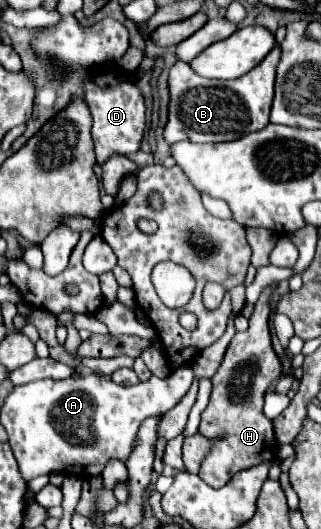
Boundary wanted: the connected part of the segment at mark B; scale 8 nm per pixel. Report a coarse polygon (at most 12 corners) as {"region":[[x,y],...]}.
{"region":[[276,45],[250,73],[210,81],[176,61],[164,139],[234,141],[268,125]]}

